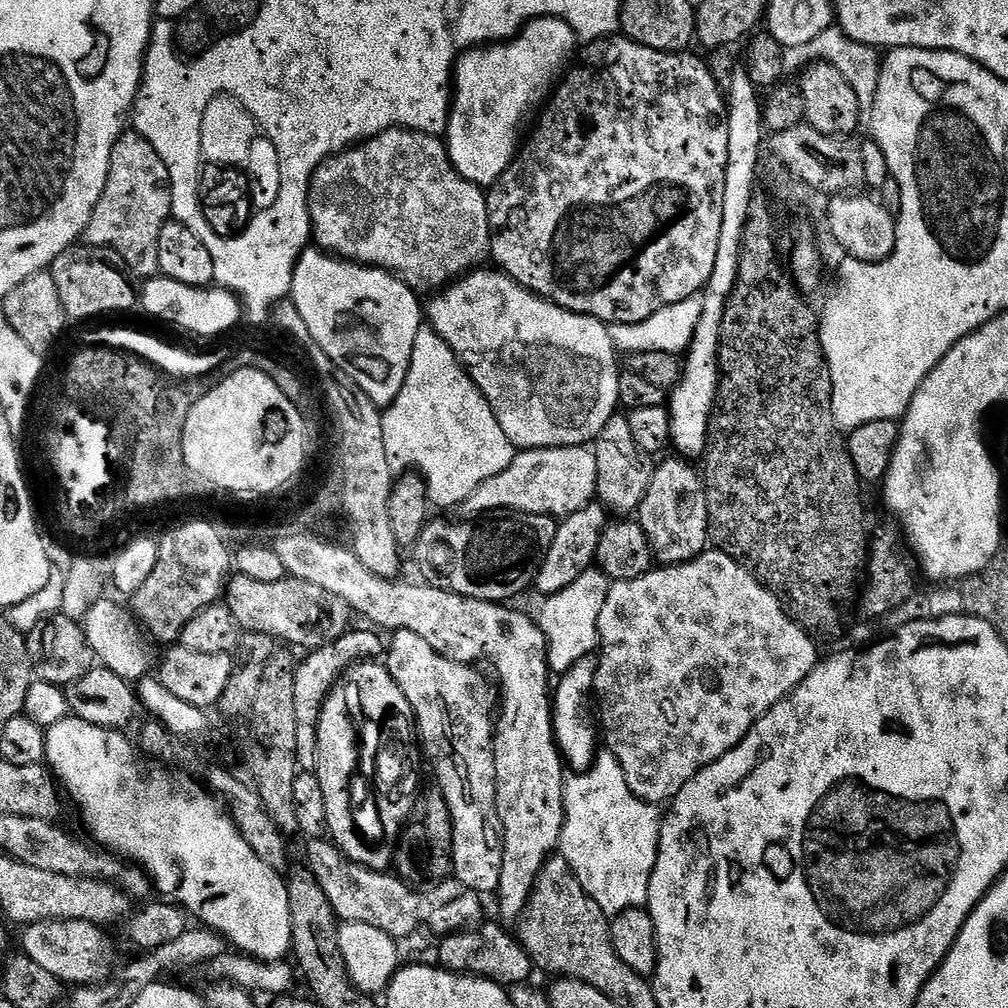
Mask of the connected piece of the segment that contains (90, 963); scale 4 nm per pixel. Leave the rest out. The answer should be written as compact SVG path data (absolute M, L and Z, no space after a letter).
M47 920L41 924L29 924L23 929L24 948L23 955L29 956L38 962L47 973L54 974L64 986L98 985L111 979L117 971L116 948L112 945L110 937L104 934L105 929L98 924L82 922L81 920Z

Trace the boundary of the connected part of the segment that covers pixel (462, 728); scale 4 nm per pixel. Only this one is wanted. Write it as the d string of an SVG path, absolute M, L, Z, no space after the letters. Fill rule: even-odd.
M413 632L391 633L387 649L386 667L398 682L402 694L410 702L416 716L416 727L423 751L432 759L436 771L438 791L444 796L452 819L452 871L455 879L467 888L481 894L495 893L502 878L502 849L504 838L500 831L500 819L496 813L496 775L494 774L494 717L498 712L498 692L493 681L483 676L479 667L447 660L433 650L423 638Z

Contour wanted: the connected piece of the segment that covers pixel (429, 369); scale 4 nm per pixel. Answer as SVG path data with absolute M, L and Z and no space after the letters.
M421 326L418 330L418 338L414 338L406 382L402 382L398 398L394 398L394 402L387 405L382 413L386 454L397 469L415 469L419 473L428 487L428 499L433 505L463 505L464 499L474 494L474 490L482 486L486 478L494 478L502 474L502 470L506 470L510 459L510 445L506 434L500 432L498 418L494 418L490 402L486 402L482 390L478 390L476 383L468 377L468 371L464 369L454 350L450 350L447 342L431 326Z

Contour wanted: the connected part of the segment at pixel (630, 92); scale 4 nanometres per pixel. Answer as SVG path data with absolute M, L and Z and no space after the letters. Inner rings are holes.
M613 34L603 40L585 43L579 49L578 59L567 69L566 75L557 83L550 99L543 105L539 113L540 121L532 137L529 140L527 137L526 143L513 158L512 165L487 189L491 259L496 260L495 267L499 271L536 296L551 300L559 308L593 316L609 326L646 322L646 318L658 314L658 310L703 293L704 287L710 282L710 274L714 274L714 261L718 259L730 134L728 102L722 86L714 78L707 63L691 54L688 50L672 53L654 50L623 34Z

